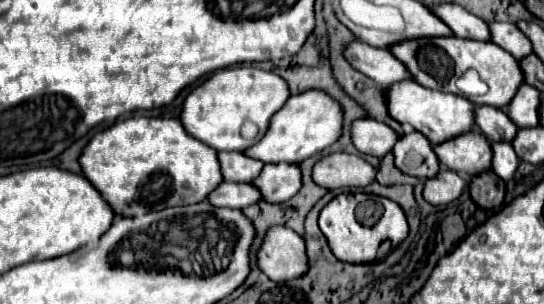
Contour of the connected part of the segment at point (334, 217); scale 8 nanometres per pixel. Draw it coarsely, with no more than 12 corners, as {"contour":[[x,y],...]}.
{"contour":[[342,192],[320,212],[332,254],[350,264],[384,260],[408,238],[388,198],[376,226],[356,220],[372,194]]}

